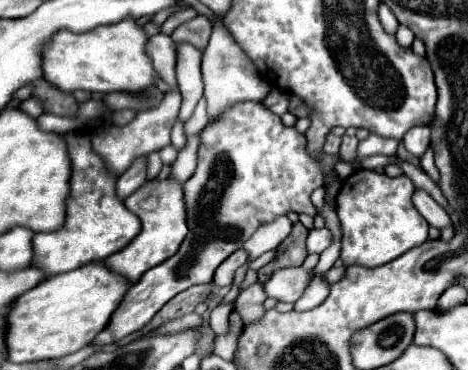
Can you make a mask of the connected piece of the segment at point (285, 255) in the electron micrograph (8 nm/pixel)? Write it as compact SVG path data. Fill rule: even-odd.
M293 224L291 234L277 246L277 258L263 266L259 270L259 282L267 282L271 278L271 274L279 268L289 268L289 266L301 266L303 260L307 258L307 248L305 248L305 238L307 238L309 230L303 224Z

